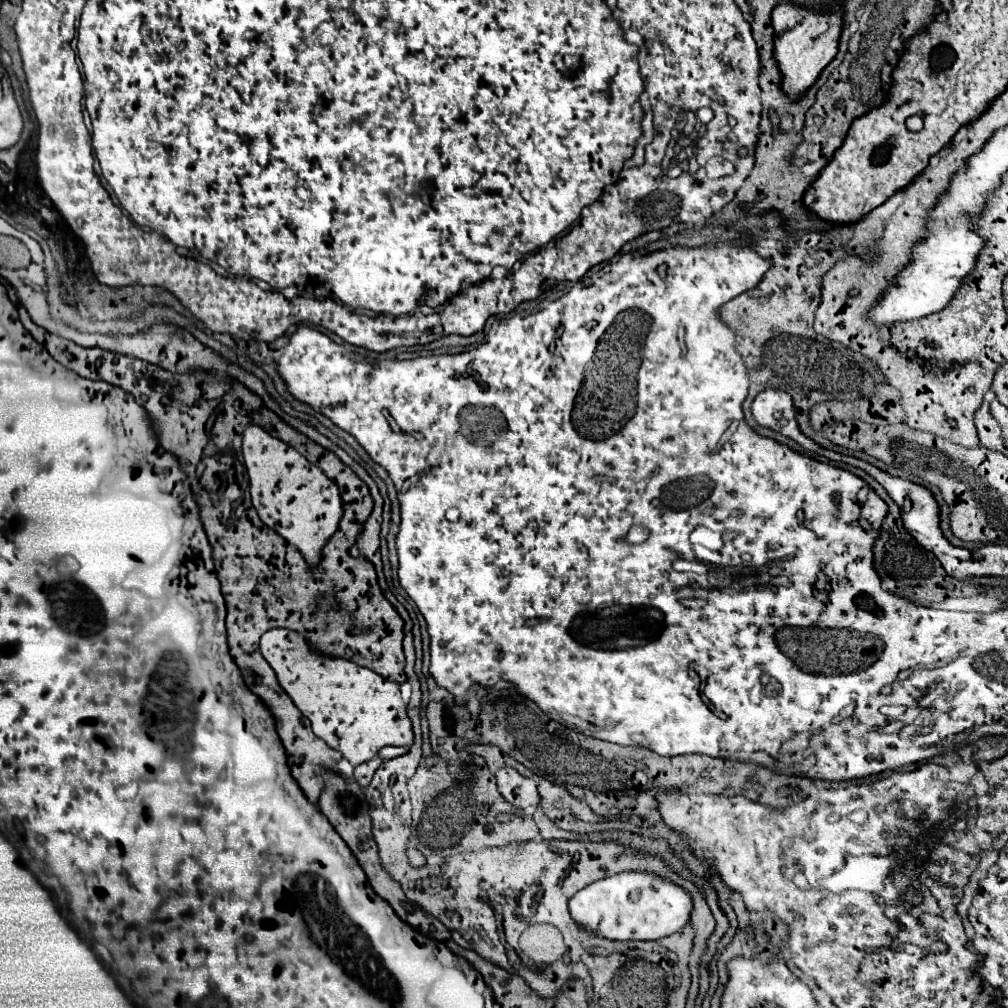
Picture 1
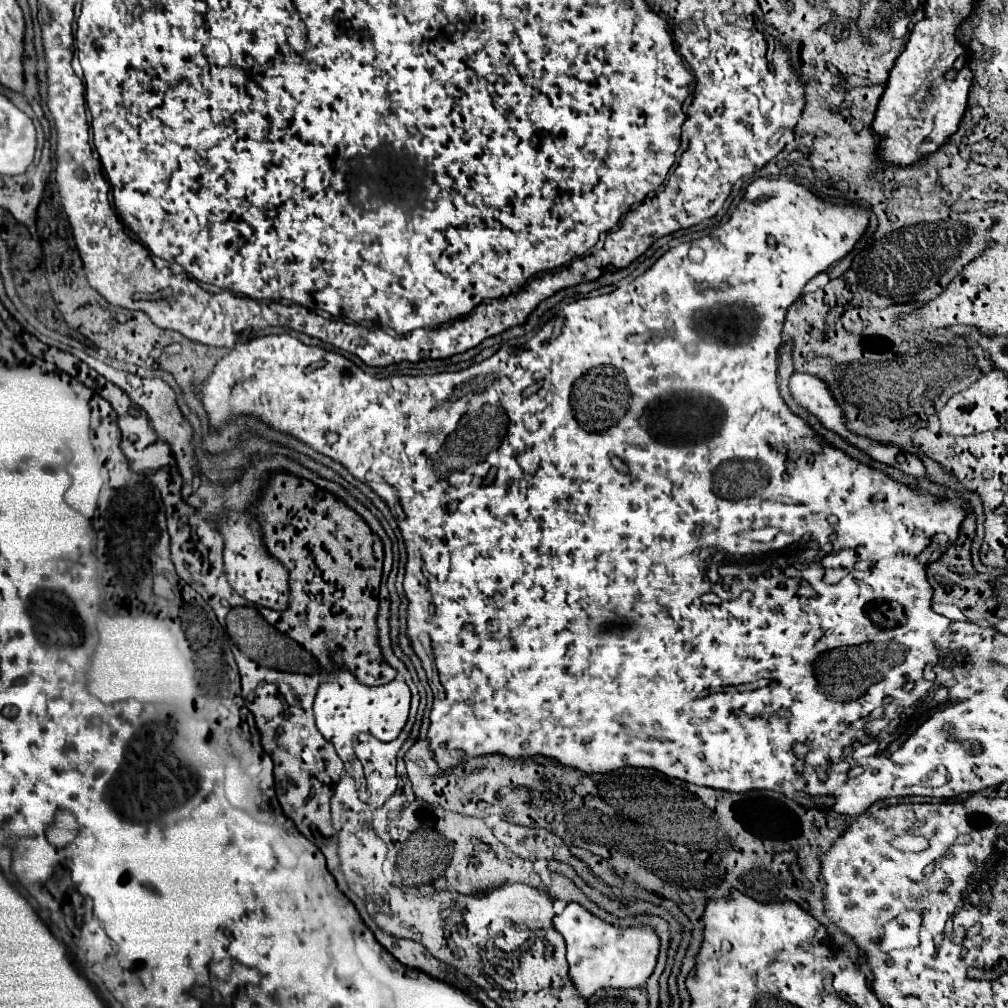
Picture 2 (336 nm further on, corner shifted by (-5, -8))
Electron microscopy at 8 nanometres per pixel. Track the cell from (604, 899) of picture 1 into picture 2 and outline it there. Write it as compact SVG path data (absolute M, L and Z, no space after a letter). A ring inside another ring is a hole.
M577 902L567 904L567 908L553 918L553 928L565 938L569 978L583 998L591 998L607 988L641 988L655 968L659 938L651 928L607 926Z

